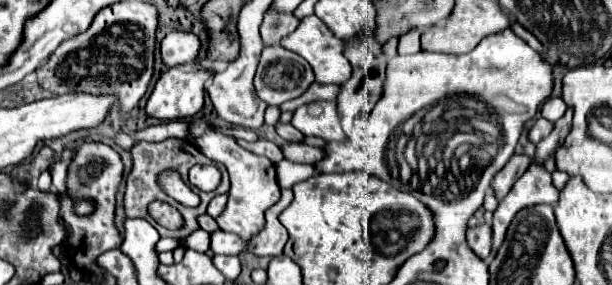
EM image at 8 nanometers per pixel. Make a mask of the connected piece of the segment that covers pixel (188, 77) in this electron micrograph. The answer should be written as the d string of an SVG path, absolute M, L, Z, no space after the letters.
M193 65L191 71L183 71L179 67L165 71L147 101L147 115L161 121L193 117L203 107L205 81L211 75L213 71L203 65Z

